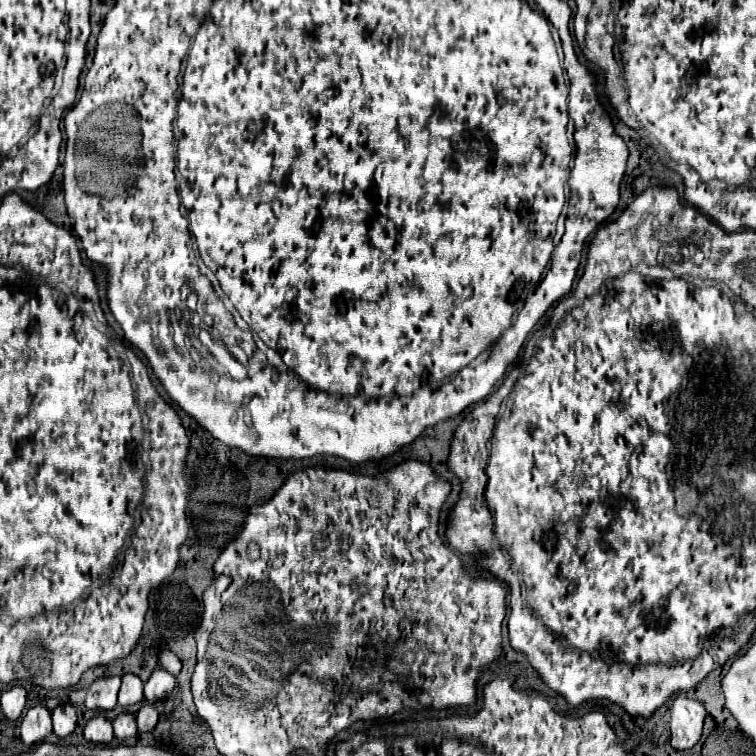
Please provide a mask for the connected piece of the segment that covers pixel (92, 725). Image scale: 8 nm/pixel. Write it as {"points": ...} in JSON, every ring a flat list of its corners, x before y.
{"points":[[97,716,97,718,91,718,85,726,85,738,89,742,95,742,95,744,109,744,115,736,113,736,113,726,107,718,103,716]]}

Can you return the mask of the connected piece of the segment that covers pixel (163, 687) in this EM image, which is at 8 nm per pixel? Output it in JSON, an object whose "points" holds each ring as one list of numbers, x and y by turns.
{"points":[[159,668,151,674,151,678,145,684,145,700,149,704,155,704,157,700,169,696,175,688,175,676,171,676,167,670]]}

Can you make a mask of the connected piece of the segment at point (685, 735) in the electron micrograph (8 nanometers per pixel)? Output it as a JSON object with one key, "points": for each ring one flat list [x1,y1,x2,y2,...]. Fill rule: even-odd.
{"points":[[675,696,671,704,671,746,675,750,691,750,703,734,705,708,687,696]]}

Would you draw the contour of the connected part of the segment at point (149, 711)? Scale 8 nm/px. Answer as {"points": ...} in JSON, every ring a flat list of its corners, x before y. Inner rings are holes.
{"points":[[143,706,139,712,137,712,137,726,139,726,139,732,151,732,155,726,157,726,157,710,153,706]]}

